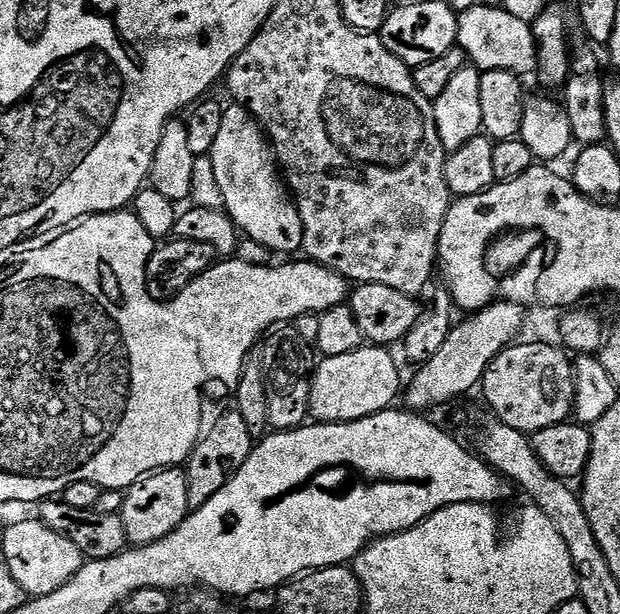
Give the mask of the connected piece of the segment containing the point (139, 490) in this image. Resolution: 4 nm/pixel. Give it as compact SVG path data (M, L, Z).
M170 467L129 488L123 497L120 515L127 541L141 547L170 535L185 521L190 511L188 477L181 467Z

